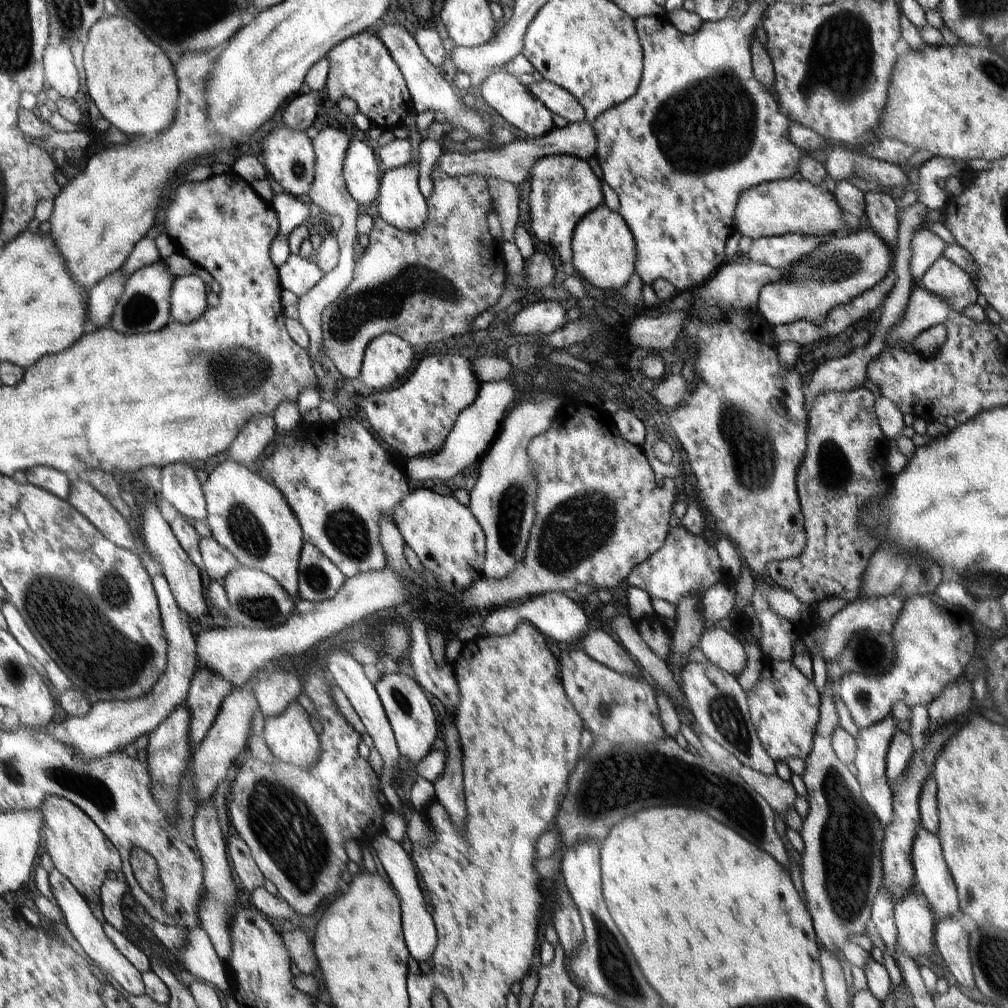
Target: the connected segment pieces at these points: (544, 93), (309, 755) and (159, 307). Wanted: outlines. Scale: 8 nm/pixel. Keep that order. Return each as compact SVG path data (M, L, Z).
M543 79L530 82L526 88L554 115L561 116L569 124L578 124L585 120L584 107L572 96L571 92Z
M297 702L290 704L283 713L280 713L280 716L265 718L263 733L261 734L266 746L276 759L304 770L312 768L320 756L318 735L318 727L306 710Z
M164 259L133 272L126 281L124 294L118 300L114 314L108 326L120 334L146 334L164 328L172 319L170 312L170 295L174 274L165 267Z

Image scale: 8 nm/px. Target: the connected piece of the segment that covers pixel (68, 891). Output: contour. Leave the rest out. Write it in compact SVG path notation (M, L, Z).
M56 868L48 872L51 892L57 900L57 906L62 911L64 923L68 930L73 934L78 944L84 949L87 957L90 957L96 962L106 974L110 974L128 994L139 997L145 994L144 983L142 982L141 972L134 968L134 964L128 962L128 958L124 954L120 954L120 950L108 940L105 930L102 928L102 923L94 916L87 900L78 892L72 883Z

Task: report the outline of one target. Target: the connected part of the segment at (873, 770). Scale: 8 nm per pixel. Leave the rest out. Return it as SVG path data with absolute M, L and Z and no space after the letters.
M891 715L886 716L884 720L880 720L868 728L859 730L858 736L855 738L857 749L853 762L858 769L857 779L861 786L861 793L864 800L866 800L866 804L872 808L873 814L884 824L884 827L887 827L895 817L892 802L893 793L890 790L890 786L888 786L885 760L891 737L898 730L896 719Z

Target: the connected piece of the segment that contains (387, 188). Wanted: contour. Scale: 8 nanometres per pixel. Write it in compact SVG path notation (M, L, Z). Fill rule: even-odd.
M420 154L417 155L415 164L406 167L392 168L385 172L380 179L380 192L378 193L378 212L379 216L398 227L404 232L418 232L422 230L425 221L428 220L427 199L420 193L418 188L418 169L420 168Z

